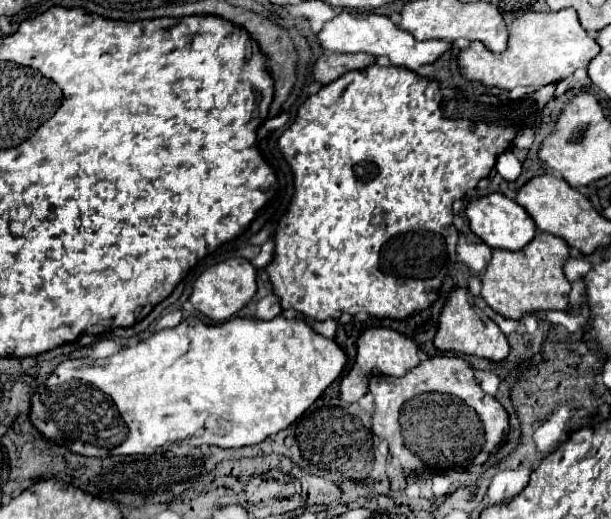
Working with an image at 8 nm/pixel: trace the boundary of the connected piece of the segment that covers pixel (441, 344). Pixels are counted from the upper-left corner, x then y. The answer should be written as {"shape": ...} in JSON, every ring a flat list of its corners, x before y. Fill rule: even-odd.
{"shape":[[454,288,438,318,438,330,434,336,434,346,442,352,458,352,468,356,480,356,490,360,504,360,510,352,506,336,500,332,500,328,480,310,474,306,474,298,468,292,468,288]]}

